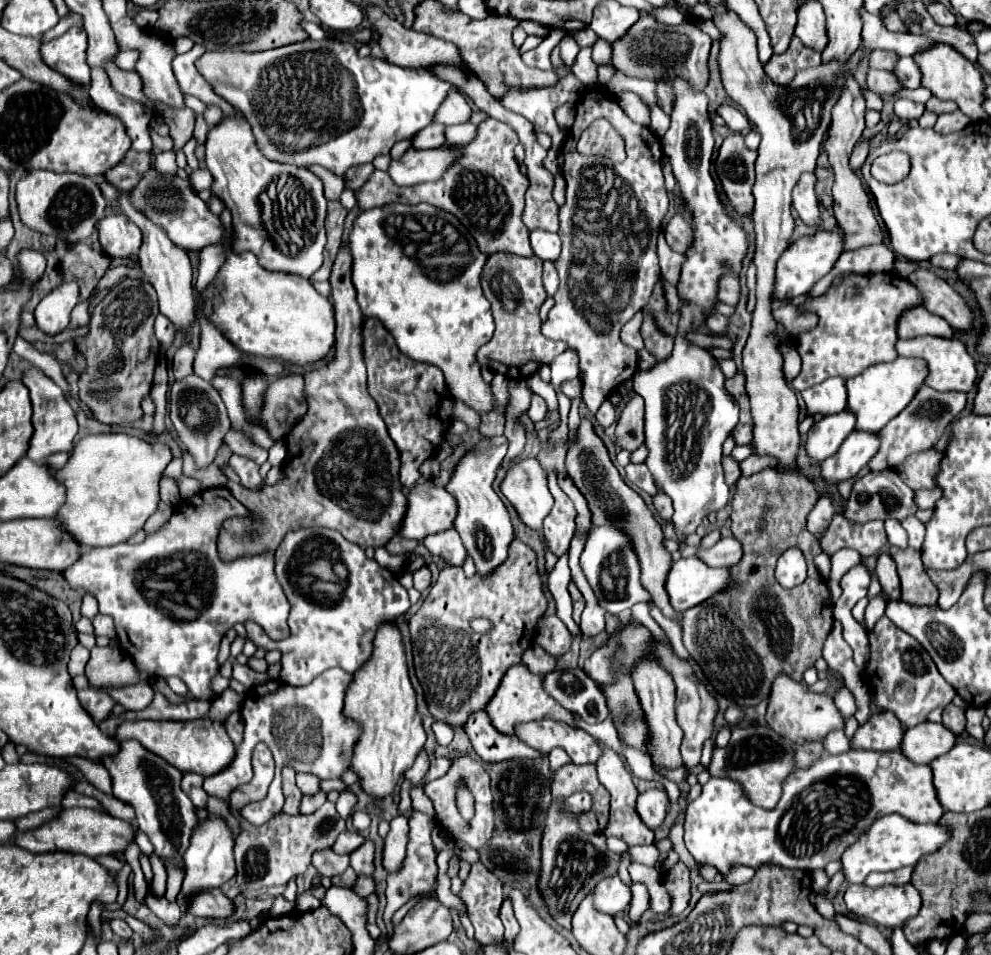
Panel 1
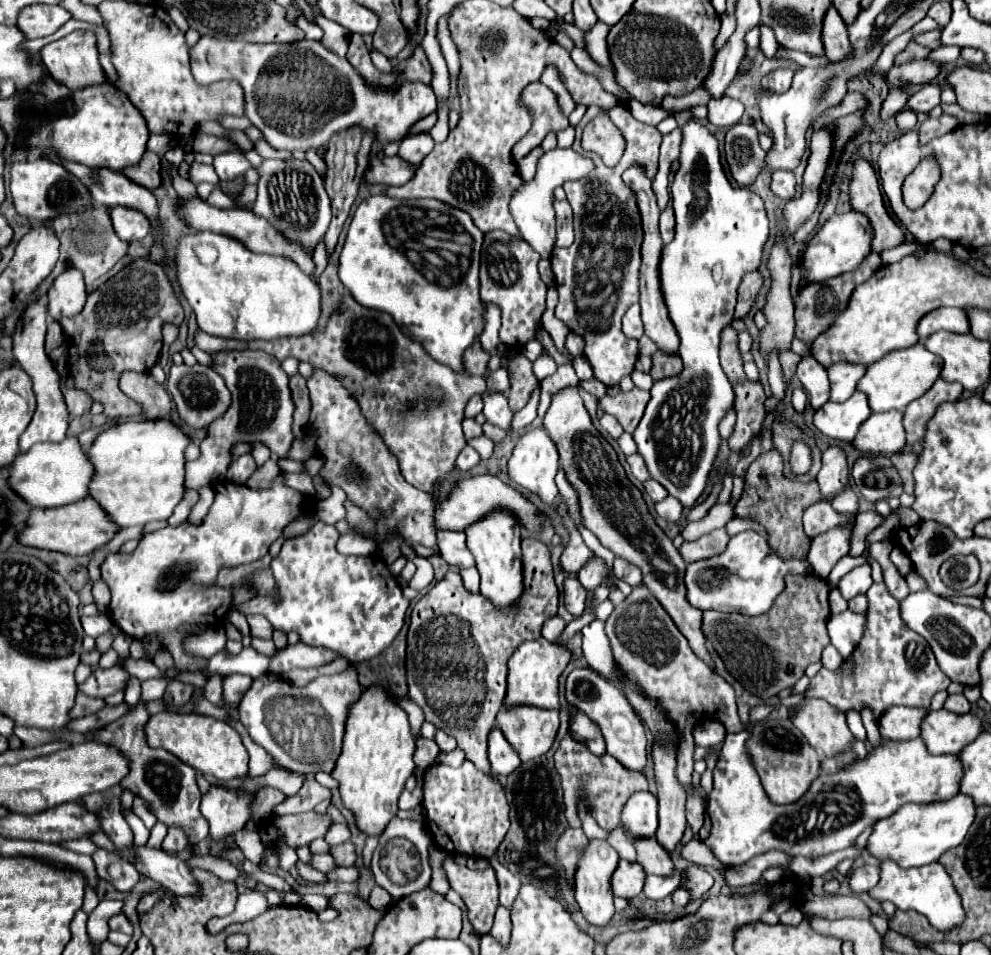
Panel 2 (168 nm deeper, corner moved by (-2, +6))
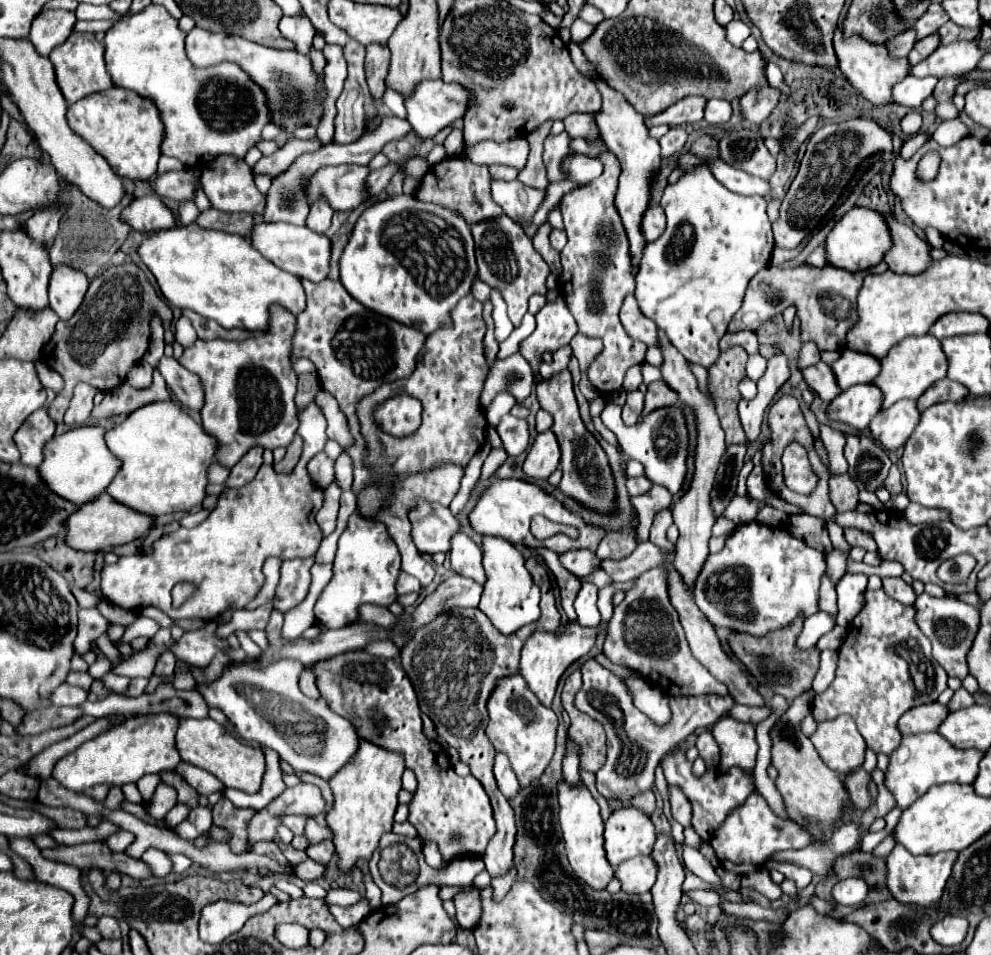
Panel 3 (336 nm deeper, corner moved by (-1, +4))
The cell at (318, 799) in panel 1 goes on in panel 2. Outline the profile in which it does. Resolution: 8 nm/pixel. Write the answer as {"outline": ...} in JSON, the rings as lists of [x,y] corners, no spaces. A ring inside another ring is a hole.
{"outline":[[[306,778],[304,786],[296,796],[286,798],[274,808],[274,814],[284,816],[284,814],[300,814],[300,812],[310,812],[314,810],[322,800],[330,800],[330,790],[320,786],[314,778]]]}

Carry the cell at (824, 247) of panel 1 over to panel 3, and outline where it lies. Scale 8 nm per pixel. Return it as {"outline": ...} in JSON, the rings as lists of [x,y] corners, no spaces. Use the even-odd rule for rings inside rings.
{"outline":[[[855,206],[851,208],[829,232],[825,240],[825,252],[827,252],[827,262],[831,262],[837,268],[843,268],[847,272],[861,272],[877,266],[883,258],[885,252],[891,248],[891,232],[887,230],[885,216],[877,210],[861,208]]]}

